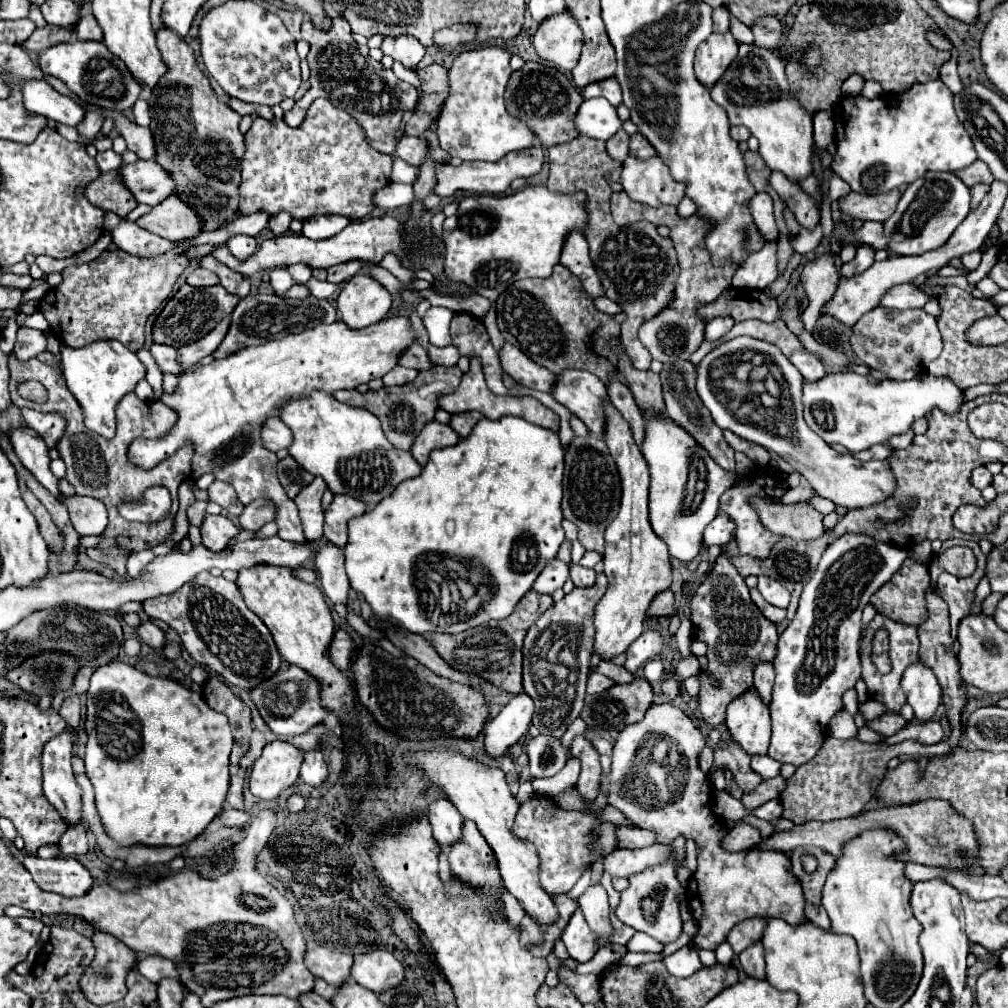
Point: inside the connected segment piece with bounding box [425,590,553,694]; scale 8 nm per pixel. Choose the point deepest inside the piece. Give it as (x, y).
(493, 651)

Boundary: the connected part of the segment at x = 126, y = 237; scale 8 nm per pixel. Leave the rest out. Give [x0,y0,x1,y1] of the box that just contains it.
[111,220,175,256]

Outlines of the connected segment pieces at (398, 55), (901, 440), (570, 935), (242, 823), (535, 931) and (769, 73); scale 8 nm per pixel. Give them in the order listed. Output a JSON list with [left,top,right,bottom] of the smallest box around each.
[[381,36,425,70],[889,430,915,448],[561,910,599,962],[221,810,251,828],[521,916,543,946],[711,44,815,182]]

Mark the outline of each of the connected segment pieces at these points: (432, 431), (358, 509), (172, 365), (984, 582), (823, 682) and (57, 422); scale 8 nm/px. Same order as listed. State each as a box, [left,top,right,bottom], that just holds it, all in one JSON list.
[[411,422,459,466],[323,494,367,548],[151,344,183,376],[971,577,991,615],[769,534,907,766],[21,410,67,448]]

